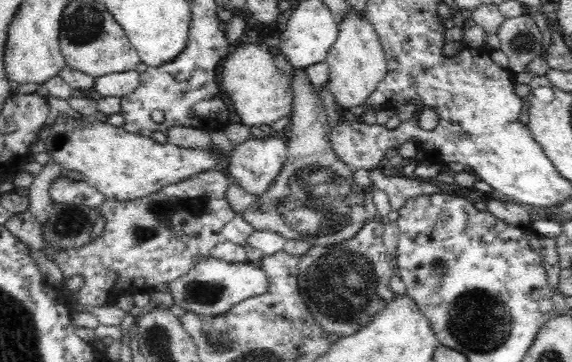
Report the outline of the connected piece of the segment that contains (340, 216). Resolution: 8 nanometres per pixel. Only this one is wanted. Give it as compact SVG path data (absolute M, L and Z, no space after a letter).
M294 68L291 88L293 89L293 109L290 115L292 121L288 125L291 136L288 141L287 161L276 177L275 183L241 214L252 226L253 231L274 232L286 239L308 240L311 246L337 245L354 237L370 218L368 209L364 208L365 191L353 182L355 170L344 164L332 148L333 129L328 123L328 114L320 100L319 91L312 88L312 82L305 70Z

